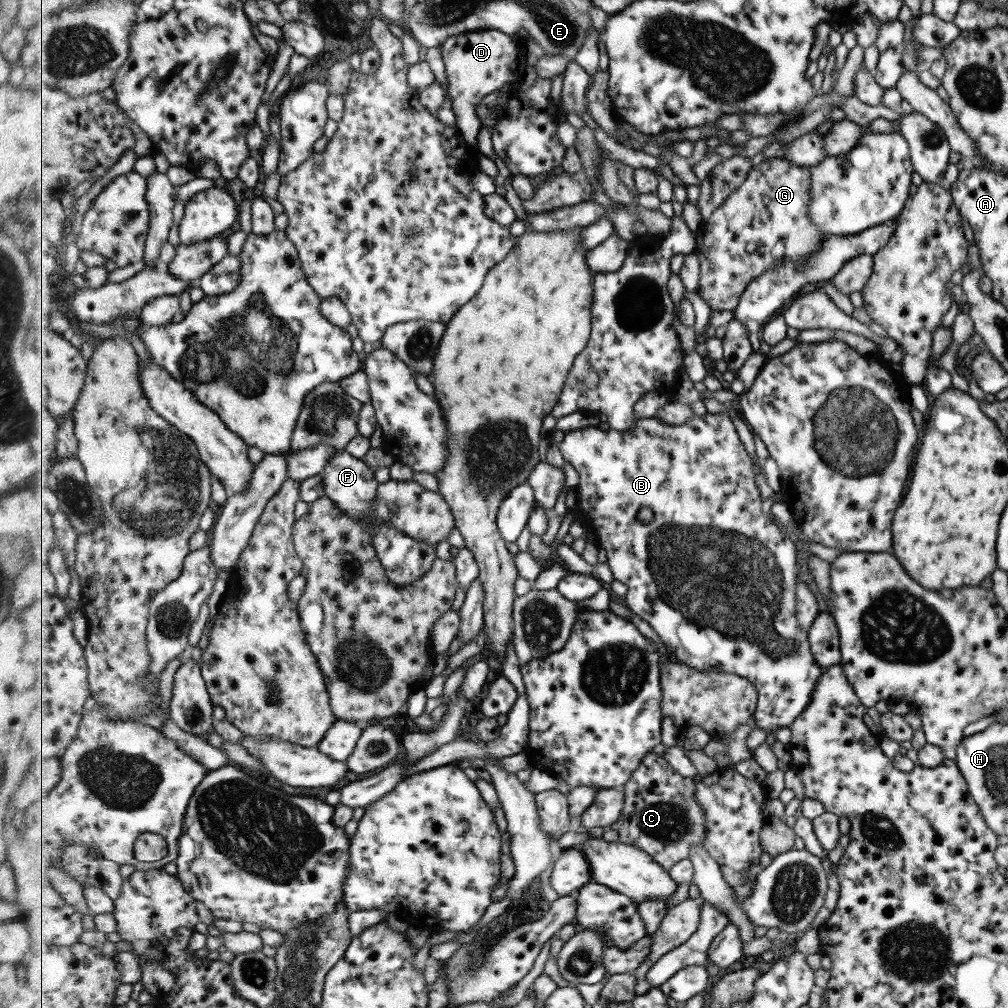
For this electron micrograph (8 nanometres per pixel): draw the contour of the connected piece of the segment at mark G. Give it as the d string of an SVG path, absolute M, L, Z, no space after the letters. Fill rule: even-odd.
M765 158L759 165L754 166L746 182L736 188L709 219L701 222L697 230L697 246L694 252L700 260L699 295L711 310L735 312L747 285L754 278L781 263L783 259L797 263L800 267L825 238L824 234L811 224L806 214L806 204L810 199L809 180L809 168L799 167L785 158Z

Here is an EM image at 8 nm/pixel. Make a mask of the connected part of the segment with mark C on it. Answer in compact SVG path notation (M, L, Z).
M650 753L643 759L641 766L626 782L625 808L619 820L609 826L620 834L620 841L625 844L643 849L654 856L659 864L662 864L669 872L680 860L689 859L693 845L704 846L706 838L706 814L704 808L698 803L696 784L699 777L685 778L674 766L663 758L663 755Z

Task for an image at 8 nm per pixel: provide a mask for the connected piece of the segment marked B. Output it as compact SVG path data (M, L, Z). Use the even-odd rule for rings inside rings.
M705 413L704 416L693 416L685 424L665 424L662 420L647 418L640 420L633 429L618 431L610 428L607 431L599 427L587 427L576 431L569 431L559 444L560 452L565 461L569 461L580 474L580 483L571 489L576 495L576 505L568 510L576 515L576 520L583 525L586 531L596 537L596 545L603 547L608 556L608 566L613 578L627 584L628 596L626 605L641 619L648 622L662 643L668 649L669 655L677 662L685 663L699 670L720 670L731 672L749 679L758 688L758 707L755 709L752 720L765 733L774 733L779 728L790 728L811 703L812 691L823 674L819 664L815 663L810 653L808 633L800 627L798 619L798 591L799 584L803 583L803 564L797 560L797 546L789 534L783 534L773 517L763 513L763 496L757 486L755 468L751 456L747 454L743 442L739 440L739 432L727 413ZM647 506L655 512L655 520L651 524L639 522L637 513Z

